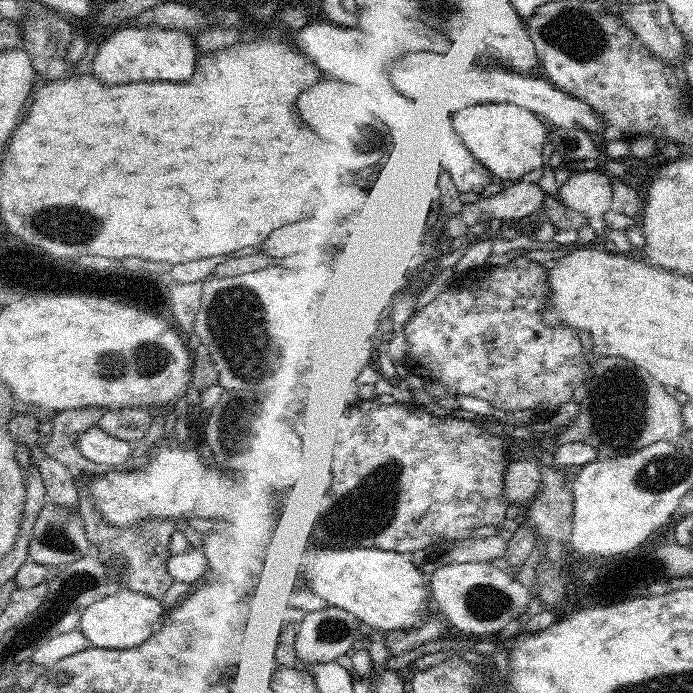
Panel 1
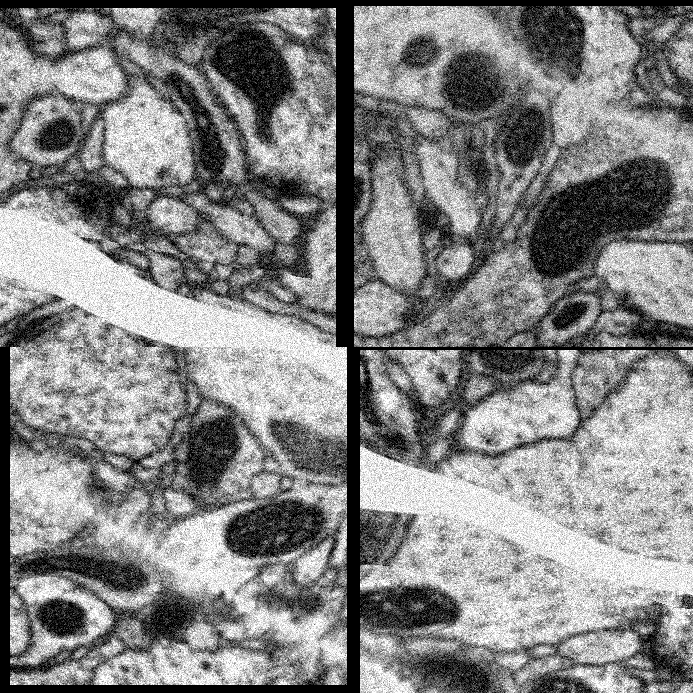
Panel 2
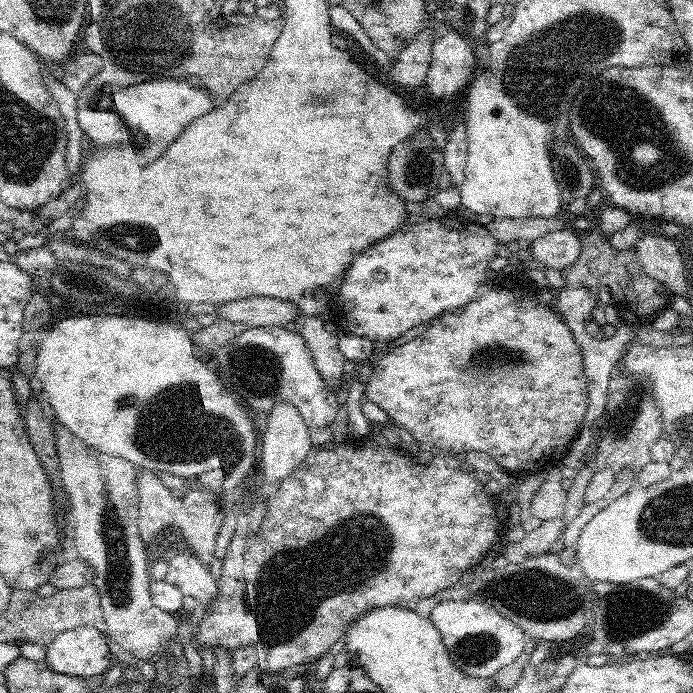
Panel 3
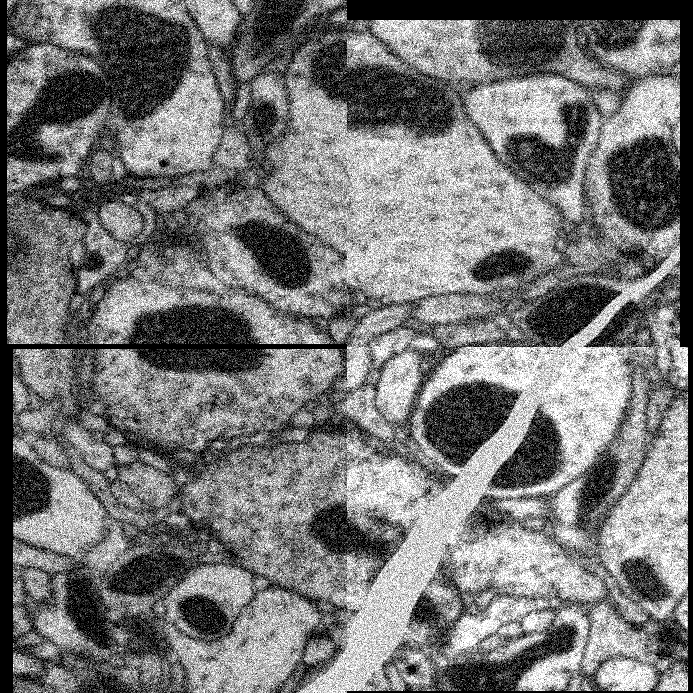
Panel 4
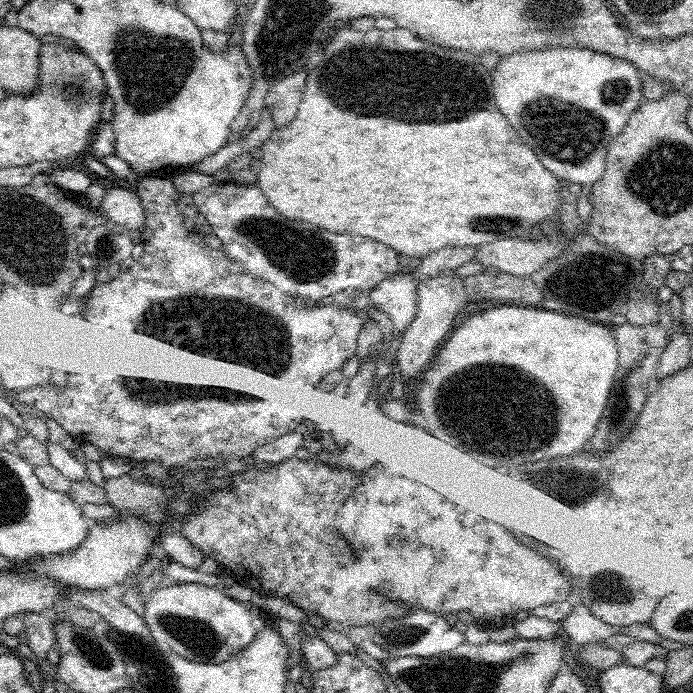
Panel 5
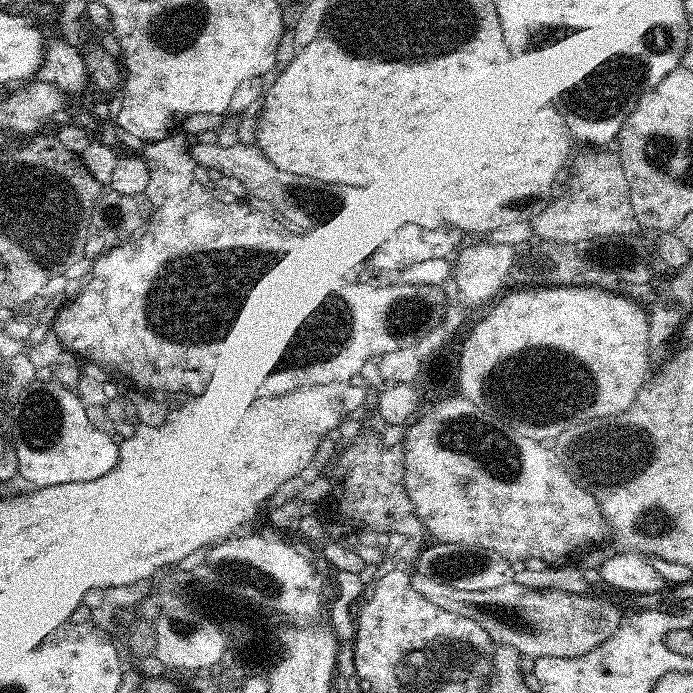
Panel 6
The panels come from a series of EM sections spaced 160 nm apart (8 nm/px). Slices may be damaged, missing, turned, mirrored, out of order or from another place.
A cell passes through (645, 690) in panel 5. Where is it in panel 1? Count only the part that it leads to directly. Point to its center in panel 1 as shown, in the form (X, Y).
(126, 618)

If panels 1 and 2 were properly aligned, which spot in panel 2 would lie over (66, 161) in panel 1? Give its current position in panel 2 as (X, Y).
(429, 547)

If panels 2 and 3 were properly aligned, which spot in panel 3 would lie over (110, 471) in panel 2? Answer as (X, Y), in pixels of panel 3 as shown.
(504, 481)

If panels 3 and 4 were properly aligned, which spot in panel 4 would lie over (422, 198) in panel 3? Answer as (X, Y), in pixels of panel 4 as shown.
(264, 168)

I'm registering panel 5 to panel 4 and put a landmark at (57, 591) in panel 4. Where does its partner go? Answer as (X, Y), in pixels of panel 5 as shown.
(47, 610)

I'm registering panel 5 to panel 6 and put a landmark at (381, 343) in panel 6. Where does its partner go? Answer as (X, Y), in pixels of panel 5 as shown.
(329, 361)

